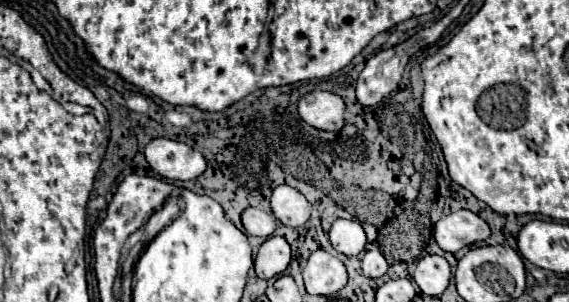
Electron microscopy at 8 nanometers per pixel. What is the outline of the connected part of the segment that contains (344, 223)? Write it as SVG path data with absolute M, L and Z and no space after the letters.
M336 219L330 227L330 243L338 253L344 253L346 257L360 255L366 245L366 233L358 221L348 219Z

